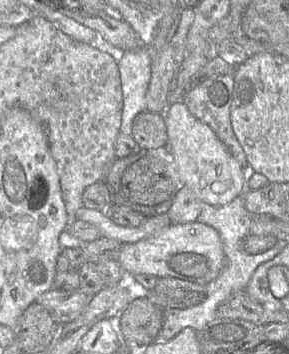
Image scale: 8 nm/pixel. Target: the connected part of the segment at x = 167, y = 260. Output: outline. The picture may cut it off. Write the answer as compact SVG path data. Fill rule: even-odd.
M200 221L171 224L157 235L123 244L116 259L128 276L136 274L174 277L207 285L218 277L225 263L221 237L216 229Z

